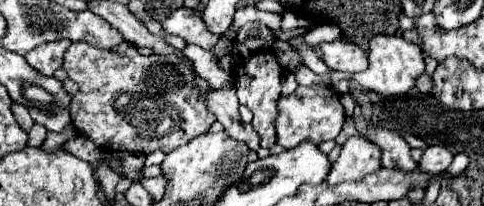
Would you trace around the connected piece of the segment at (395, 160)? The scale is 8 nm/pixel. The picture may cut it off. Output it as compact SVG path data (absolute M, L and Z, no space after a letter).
M378 126L378 128L368 130L366 138L382 148L382 166L384 168L398 168L404 172L412 172L418 168L418 164L410 156L408 142L400 134Z

